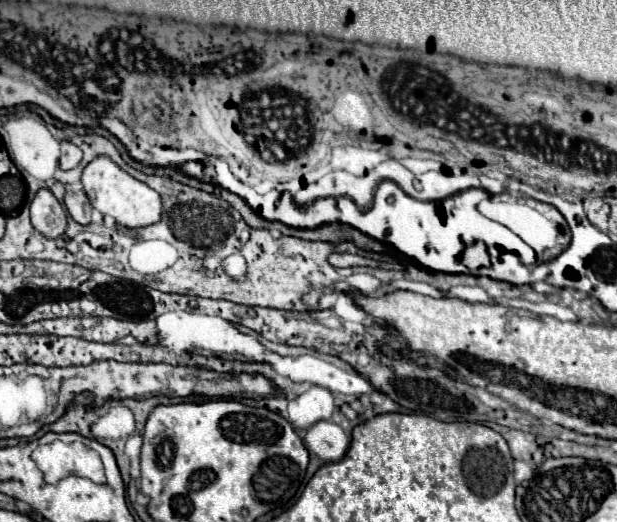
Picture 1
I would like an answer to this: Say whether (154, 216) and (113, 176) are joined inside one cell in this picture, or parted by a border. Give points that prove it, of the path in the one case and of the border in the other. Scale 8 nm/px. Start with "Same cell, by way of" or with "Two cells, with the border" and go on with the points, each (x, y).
Same cell, by way of (131, 196)

